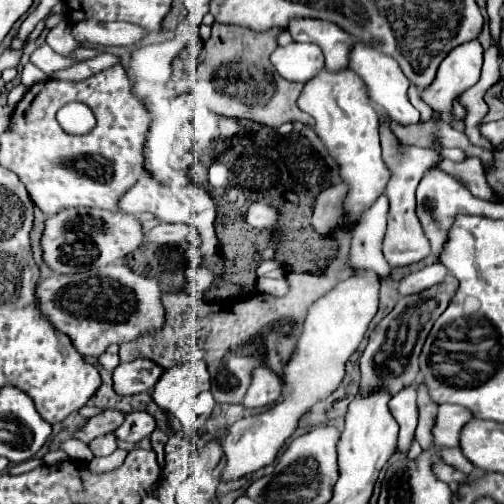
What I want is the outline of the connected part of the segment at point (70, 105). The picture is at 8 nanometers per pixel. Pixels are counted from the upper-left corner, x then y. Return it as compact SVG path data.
M67 102L57 112L57 122L69 134L87 134L95 128L95 114L83 102Z

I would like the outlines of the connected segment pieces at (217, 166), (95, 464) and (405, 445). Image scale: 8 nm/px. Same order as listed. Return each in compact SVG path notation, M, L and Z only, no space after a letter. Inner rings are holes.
M216 161L208 170L208 183L223 182L229 182L229 170L223 163Z
M116 450L113 454L105 456L105 458L93 458L87 464L87 468L91 468L93 472L111 472L111 470L115 470L115 468L119 468L123 464L126 456L127 450Z
M407 386L399 394L395 394L391 398L391 402L389 402L389 410L391 410L393 418L397 420L397 424L401 426L399 442L397 442L397 452L405 454L405 452L409 452L409 446L413 442L413 434L415 434L417 418L419 418L417 388L415 386Z

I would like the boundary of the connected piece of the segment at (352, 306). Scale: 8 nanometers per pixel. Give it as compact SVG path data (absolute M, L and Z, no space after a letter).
M359 270L359 272L355 272L355 276L351 276L349 280L341 282L341 284L337 284L331 292L327 292L323 298L319 298L309 308L303 334L301 334L301 338L297 342L297 350L295 350L293 358L289 360L289 364L285 368L285 390L287 390L287 396L285 396L283 402L275 404L273 408L267 408L265 414L247 416L247 418L243 418L243 420L239 420L239 422L235 422L231 426L231 430L229 430L229 434L227 434L225 442L223 442L223 452L225 452L225 458L227 458L227 466L225 466L225 472L223 472L223 482L241 478L245 474L251 474L251 472L271 464L277 458L277 454L283 448L285 440L295 432L299 416L305 414L319 400L327 398L339 386L339 382L343 380L345 362L357 350L359 342L363 340L365 330L367 330L369 322L373 320L373 316L377 312L377 304L379 304L379 276L375 272L369 272L369 270Z

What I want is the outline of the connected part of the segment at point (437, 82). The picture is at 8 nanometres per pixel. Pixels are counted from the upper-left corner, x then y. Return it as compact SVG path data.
M471 40L453 48L441 62L435 80L427 88L419 90L421 100L427 102L433 110L451 110L455 98L479 82L481 66L483 46L479 40Z

